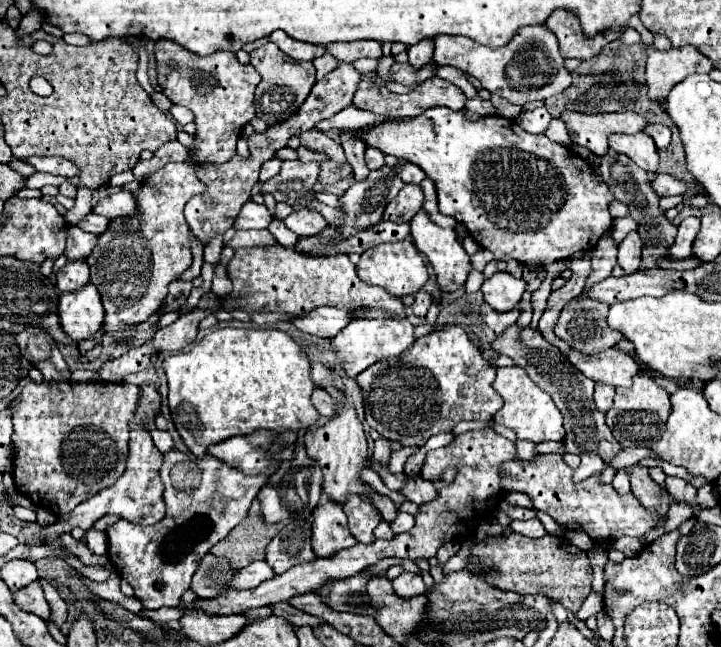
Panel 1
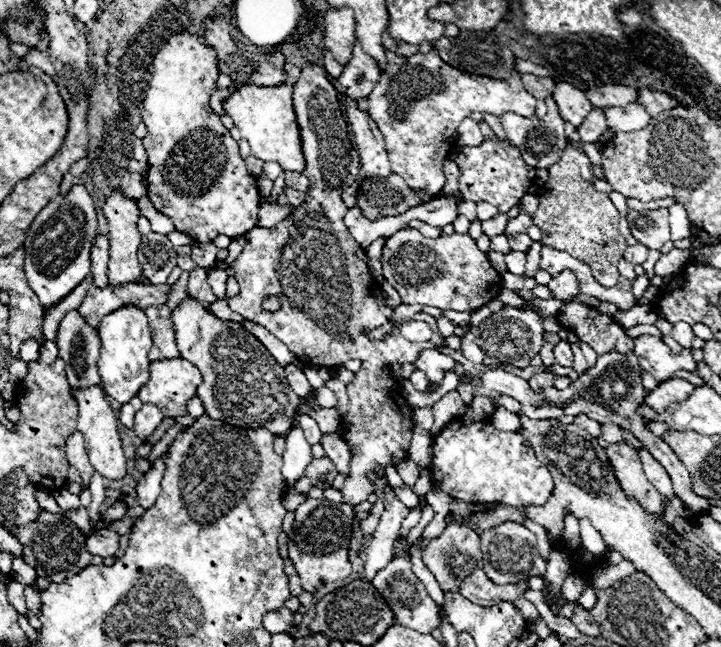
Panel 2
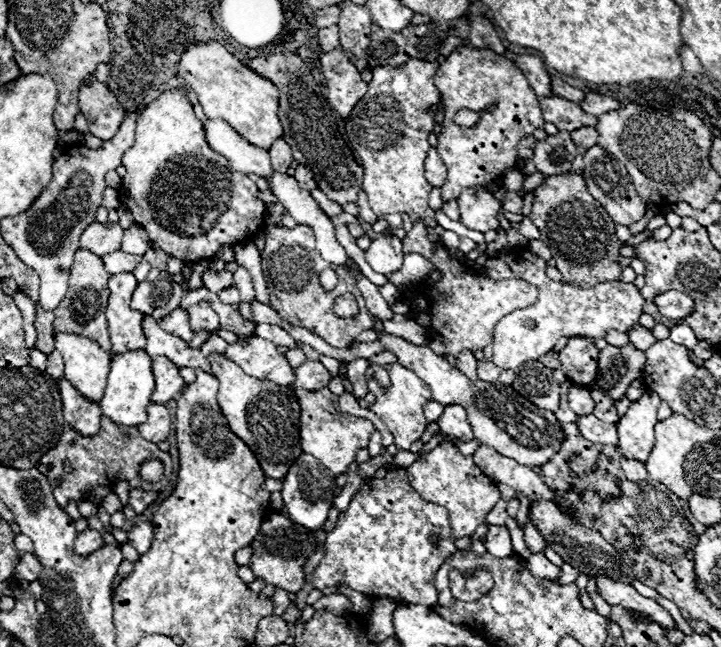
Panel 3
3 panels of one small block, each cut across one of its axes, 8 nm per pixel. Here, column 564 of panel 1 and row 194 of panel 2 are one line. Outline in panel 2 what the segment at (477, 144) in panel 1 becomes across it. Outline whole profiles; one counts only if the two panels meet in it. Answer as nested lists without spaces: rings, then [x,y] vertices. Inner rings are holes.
[[[180,32],[166,40],[166,44],[154,56],[152,66],[154,72],[142,112],[142,122],[148,128],[144,148],[148,152],[146,182],[150,202],[174,222],[176,230],[194,234],[196,242],[212,242],[218,234],[226,234],[230,238],[244,236],[258,222],[260,192],[256,178],[248,174],[246,164],[238,154],[236,140],[230,138],[228,128],[224,128],[220,116],[210,108],[210,96],[218,90],[216,80],[220,74],[216,52],[208,44],[200,42],[198,36]]]

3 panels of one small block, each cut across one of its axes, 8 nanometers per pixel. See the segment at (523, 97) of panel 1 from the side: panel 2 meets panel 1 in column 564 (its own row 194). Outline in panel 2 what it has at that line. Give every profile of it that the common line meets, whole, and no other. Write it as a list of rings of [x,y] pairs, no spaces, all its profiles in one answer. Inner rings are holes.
[[[74,184],[68,196],[56,196],[30,224],[24,240],[24,268],[30,288],[44,308],[64,298],[90,274],[90,250],[96,238],[96,208],[84,186]]]

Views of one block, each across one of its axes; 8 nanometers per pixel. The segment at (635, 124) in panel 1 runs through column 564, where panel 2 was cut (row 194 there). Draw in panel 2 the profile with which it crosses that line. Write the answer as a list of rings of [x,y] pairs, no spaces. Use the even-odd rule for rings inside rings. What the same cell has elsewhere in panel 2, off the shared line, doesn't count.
[[[114,190],[104,204],[104,218],[108,224],[108,240],[110,240],[110,264],[108,264],[108,282],[122,284],[122,282],[136,282],[142,274],[138,264],[138,246],[140,246],[140,232],[136,228],[136,220],[140,216],[138,204],[134,198],[126,198],[120,190]]]

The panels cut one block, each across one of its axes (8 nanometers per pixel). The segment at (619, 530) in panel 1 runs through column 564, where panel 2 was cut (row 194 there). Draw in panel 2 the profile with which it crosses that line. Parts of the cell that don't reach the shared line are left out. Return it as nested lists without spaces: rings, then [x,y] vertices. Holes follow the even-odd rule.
[[[498,136],[484,138],[480,146],[464,146],[458,156],[460,168],[460,192],[464,198],[472,202],[486,200],[498,208],[498,212],[508,212],[512,206],[518,206],[522,196],[528,194],[528,188],[536,182],[536,168],[528,166],[522,160],[520,150],[510,144],[502,142]]]

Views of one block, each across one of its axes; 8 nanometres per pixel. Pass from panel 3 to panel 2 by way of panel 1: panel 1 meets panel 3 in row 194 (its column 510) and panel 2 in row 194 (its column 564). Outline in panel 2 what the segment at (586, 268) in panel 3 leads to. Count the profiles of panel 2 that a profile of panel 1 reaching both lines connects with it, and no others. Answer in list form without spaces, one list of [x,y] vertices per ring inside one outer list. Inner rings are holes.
[[[568,144],[560,154],[558,164],[550,168],[550,178],[542,188],[540,206],[534,212],[534,224],[542,230],[544,244],[556,250],[566,250],[570,256],[584,260],[600,284],[614,286],[620,280],[618,262],[628,244],[618,230],[618,210],[606,192],[594,188],[594,180],[596,176],[592,174],[588,156]]]

